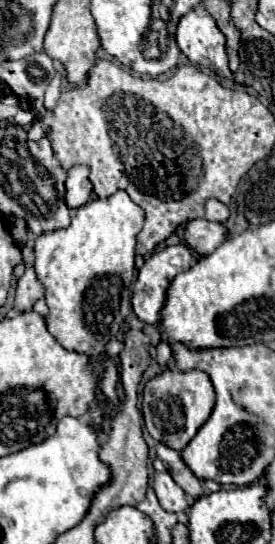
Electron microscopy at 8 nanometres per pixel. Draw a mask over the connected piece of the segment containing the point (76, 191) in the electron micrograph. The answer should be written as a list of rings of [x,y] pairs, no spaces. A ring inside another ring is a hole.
[[[74,166],[68,172],[66,180],[66,204],[68,208],[84,206],[92,196],[92,184],[88,180],[88,168]]]

